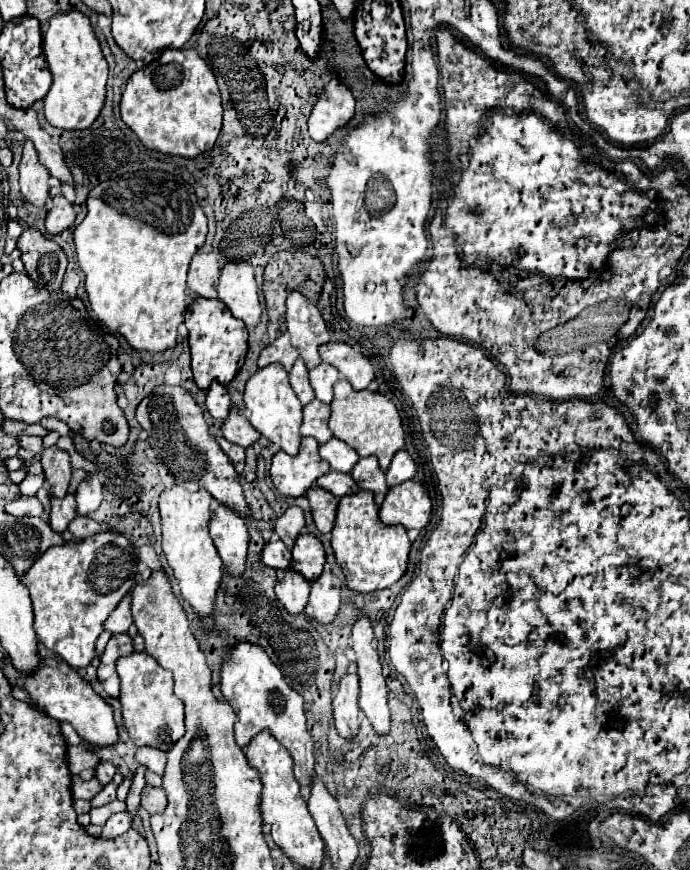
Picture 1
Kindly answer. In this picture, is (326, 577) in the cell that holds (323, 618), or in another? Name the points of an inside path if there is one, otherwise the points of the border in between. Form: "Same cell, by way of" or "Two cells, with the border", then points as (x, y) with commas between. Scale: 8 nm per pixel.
Same cell, by way of (320, 598)

